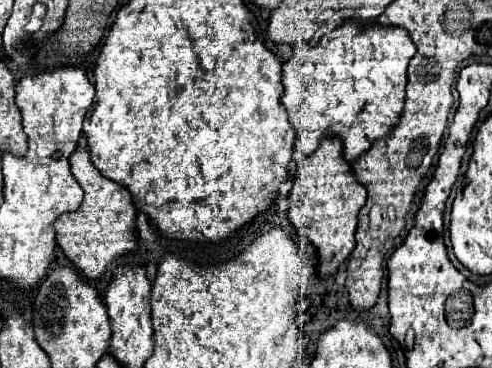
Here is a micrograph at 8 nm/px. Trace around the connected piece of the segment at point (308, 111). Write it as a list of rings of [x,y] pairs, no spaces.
[[[346,21],[342,27],[326,33],[316,47],[294,47],[292,59],[284,63],[282,73],[282,105],[290,115],[290,123],[296,131],[292,163],[300,163],[308,153],[316,151],[316,145],[324,137],[338,137],[344,147],[344,159],[354,163],[362,153],[366,153],[374,141],[386,137],[390,129],[400,121],[404,109],[404,87],[406,87],[406,69],[410,59],[416,53],[416,45],[408,33],[400,27],[356,27],[352,21]]]

